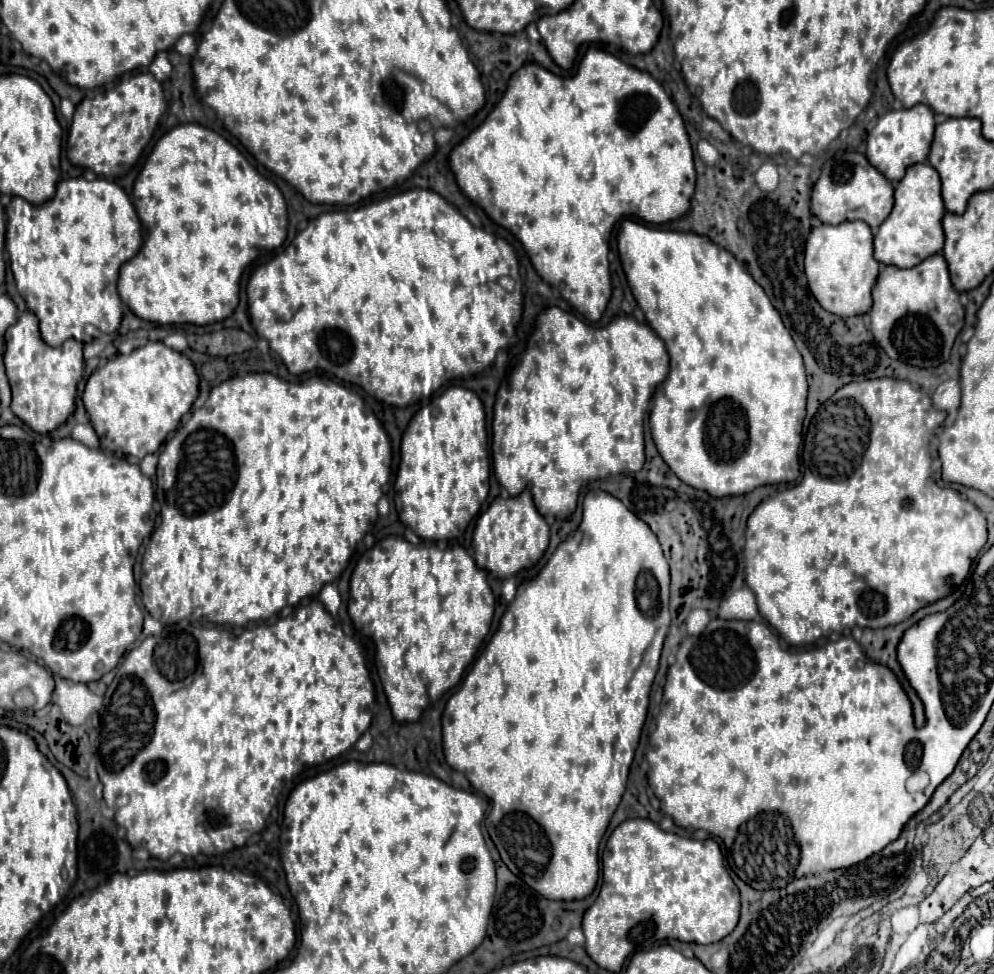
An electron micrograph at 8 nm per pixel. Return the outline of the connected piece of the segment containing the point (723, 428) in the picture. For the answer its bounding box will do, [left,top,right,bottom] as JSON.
[618,219,806,497]

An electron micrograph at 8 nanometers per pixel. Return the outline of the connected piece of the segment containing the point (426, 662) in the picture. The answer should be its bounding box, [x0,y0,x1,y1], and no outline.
[348,537,494,723]

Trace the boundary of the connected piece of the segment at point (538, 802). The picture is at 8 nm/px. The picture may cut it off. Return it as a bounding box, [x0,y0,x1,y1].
[442,491,670,901]

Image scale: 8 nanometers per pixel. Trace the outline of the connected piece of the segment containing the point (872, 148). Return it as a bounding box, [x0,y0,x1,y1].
[866,105,936,185]

